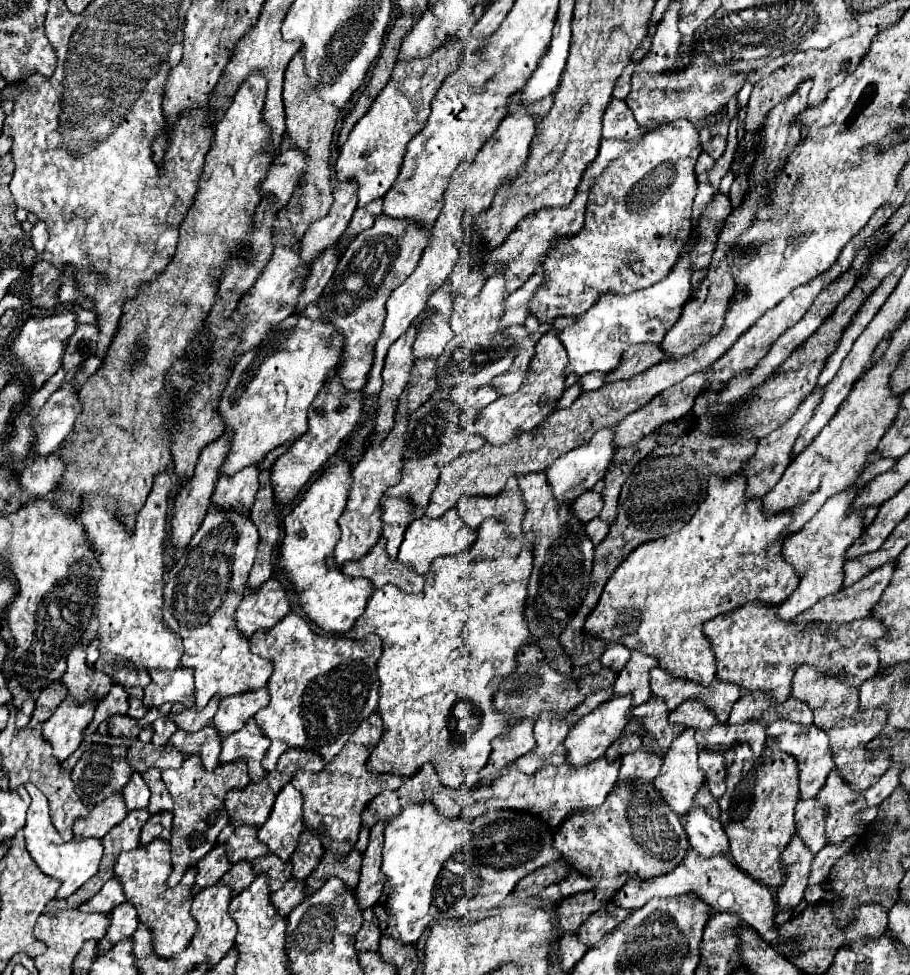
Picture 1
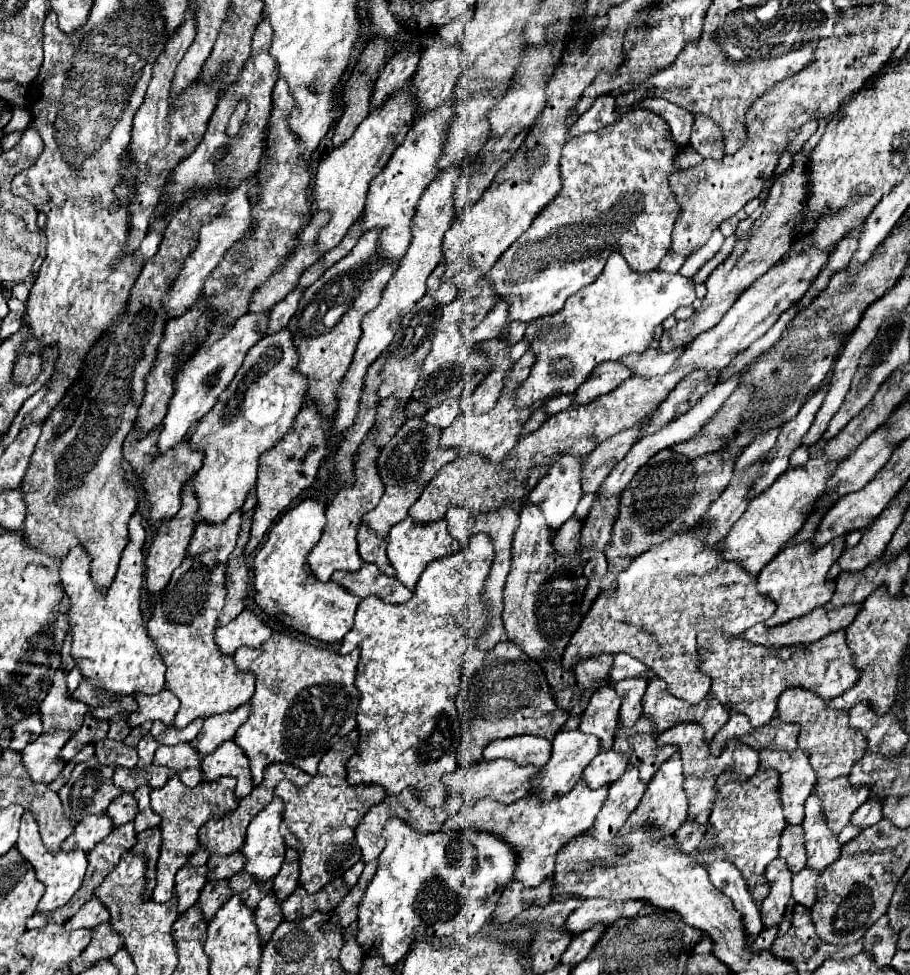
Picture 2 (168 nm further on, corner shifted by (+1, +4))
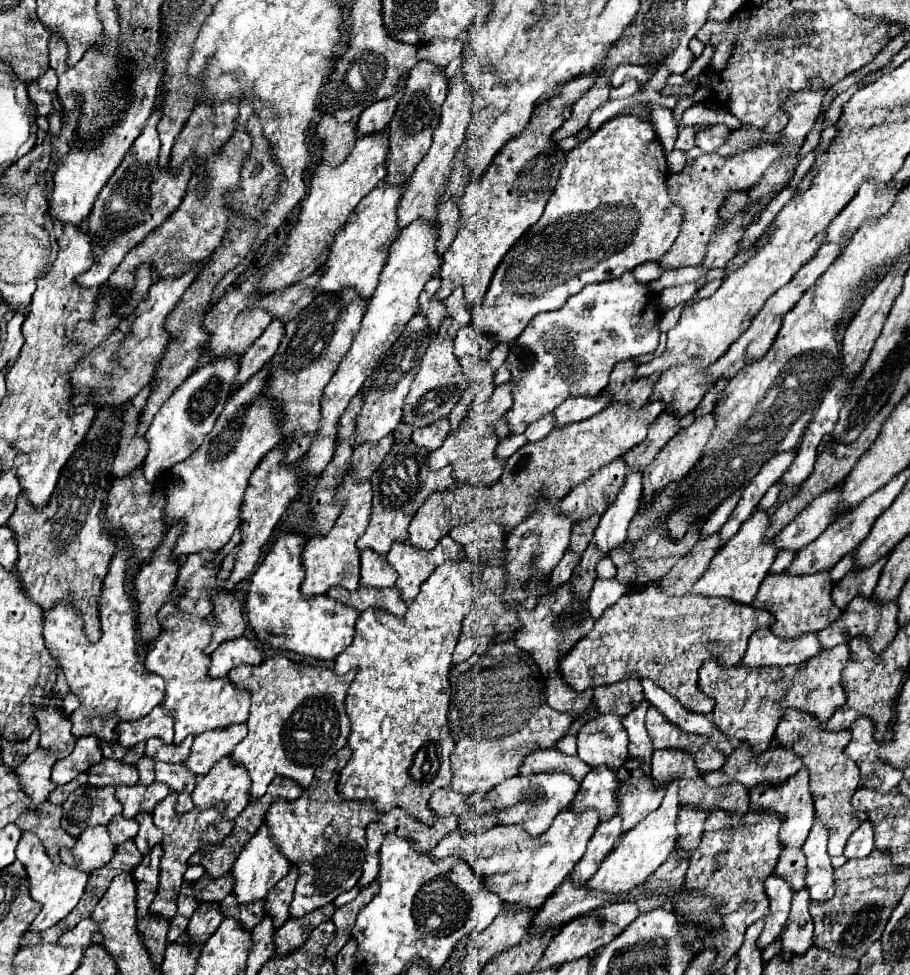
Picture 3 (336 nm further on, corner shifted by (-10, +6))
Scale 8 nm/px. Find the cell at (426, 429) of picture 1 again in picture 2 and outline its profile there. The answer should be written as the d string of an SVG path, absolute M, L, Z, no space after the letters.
M410 417L402 425L402 429L392 437L392 441L380 451L378 469L384 479L386 491L380 503L370 513L364 515L366 517L364 523L368 523L368 527L374 529L378 537L386 537L396 523L404 521L408 509L420 497L430 479L440 471L442 465L450 463L458 455L458 449L440 449L440 437L442 437L440 427L426 423L422 417Z

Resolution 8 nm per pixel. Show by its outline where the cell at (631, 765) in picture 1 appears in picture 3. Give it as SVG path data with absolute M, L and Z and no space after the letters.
M615 815L613 819L599 823L599 827L593 833L591 843L587 845L587 851L583 855L583 859L575 865L575 871L571 871L569 879L573 885L583 885L587 879L591 879L591 875L595 875L595 871L599 869L599 863L609 855L609 851L613 849L613 843L619 839L621 835L621 817Z

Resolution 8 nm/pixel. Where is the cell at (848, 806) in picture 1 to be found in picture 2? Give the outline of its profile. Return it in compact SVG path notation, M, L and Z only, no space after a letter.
M812 793L806 799L806 817L804 817L804 841L808 853L808 865L814 869L826 869L832 861L840 857L840 841L834 831L828 827L828 821L822 811L822 797Z

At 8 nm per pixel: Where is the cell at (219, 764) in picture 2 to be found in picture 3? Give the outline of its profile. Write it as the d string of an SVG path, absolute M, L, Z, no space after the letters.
M227 757L215 763L203 779L197 779L191 799L197 809L209 809L223 803L223 819L235 819L249 803L247 787L247 771L243 771L243 767L235 767L231 757Z

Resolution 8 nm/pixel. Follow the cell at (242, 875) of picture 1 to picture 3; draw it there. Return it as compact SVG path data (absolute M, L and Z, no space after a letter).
M201 903L195 909L187 927L187 935L191 943L203 947L207 939L217 931L221 921L223 921L223 915L219 913L219 903Z

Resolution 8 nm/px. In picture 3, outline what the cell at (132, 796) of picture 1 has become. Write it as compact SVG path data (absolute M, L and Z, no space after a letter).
M117 815L117 817L107 825L107 831L109 831L111 843L113 843L115 847L119 847L123 841L133 839L137 827L139 827L139 825L137 825L135 819L123 819L121 815Z

